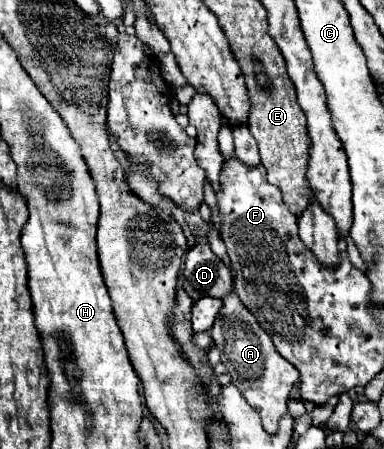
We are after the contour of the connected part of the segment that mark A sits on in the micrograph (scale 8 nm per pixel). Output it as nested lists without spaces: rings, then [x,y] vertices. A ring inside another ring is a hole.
[[[234,290],[224,298],[224,306],[216,316],[210,334],[214,344],[222,352],[222,362],[228,366],[232,384],[236,384],[236,388],[240,388],[248,404],[252,404],[252,408],[260,412],[266,432],[276,432],[276,424],[280,416],[288,412],[286,400],[290,396],[294,382],[298,380],[298,370],[276,352],[270,336],[266,336],[266,332],[260,328],[260,324],[248,312],[248,308],[240,302]]]

